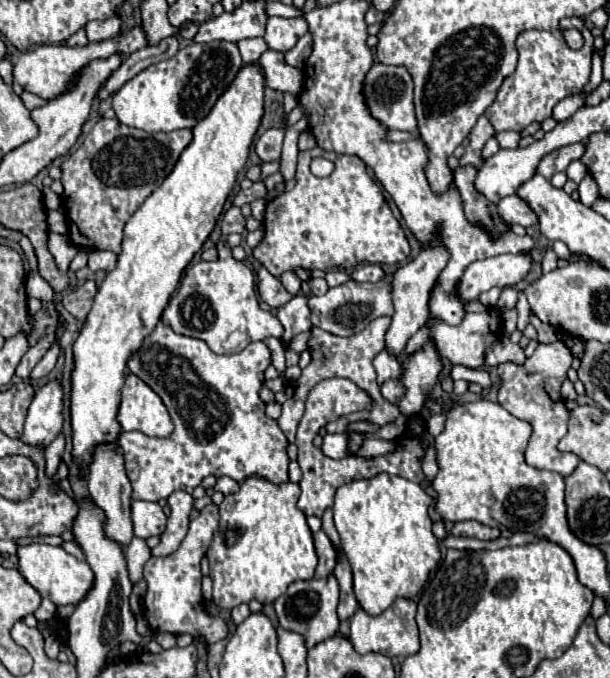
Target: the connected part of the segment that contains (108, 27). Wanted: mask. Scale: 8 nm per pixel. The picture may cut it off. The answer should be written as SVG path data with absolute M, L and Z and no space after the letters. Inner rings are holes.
M112 16L112 20L88 22L84 28L88 34L88 42L102 42L102 40L114 38L118 34L120 26L122 26L122 20L118 16Z

